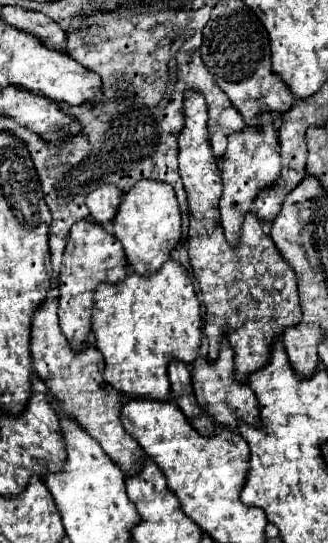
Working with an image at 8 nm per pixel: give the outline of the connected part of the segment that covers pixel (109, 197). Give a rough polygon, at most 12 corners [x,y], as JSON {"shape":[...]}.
{"shape":[[111,183],[87,195],[91,219],[109,225],[117,215],[121,191]]}

